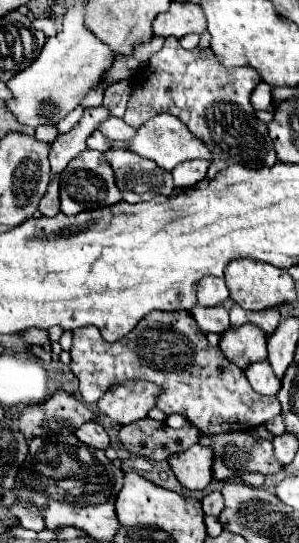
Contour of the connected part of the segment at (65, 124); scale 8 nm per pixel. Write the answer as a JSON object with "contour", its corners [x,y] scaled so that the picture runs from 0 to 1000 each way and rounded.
{"contour":[[[258,197],[244,208],[231,208],[217,219],[204,219],[204,223],[197,223],[197,245],[237,241],[244,230],[278,215],[278,208],[284,208],[284,197]]]}

